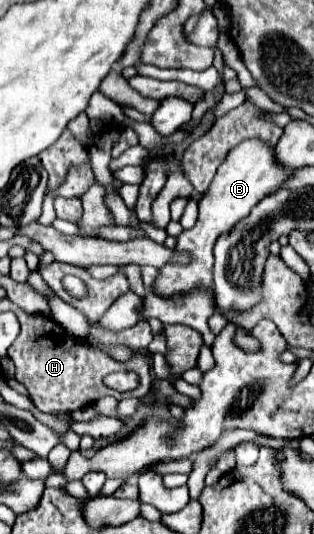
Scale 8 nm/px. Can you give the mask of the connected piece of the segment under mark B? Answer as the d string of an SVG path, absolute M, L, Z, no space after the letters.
M251 138L243 140L239 146L231 148L229 154L225 156L223 164L219 166L211 186L199 200L199 218L197 224L191 230L185 230L177 238L177 250L189 252L195 260L189 266L163 266L159 278L155 280L155 294L159 296L173 296L173 294L183 294L189 292L195 286L207 286L213 290L213 276L211 276L211 266L213 266L213 244L217 236L223 232L231 230L235 222L245 218L251 208L269 192L279 190L295 170L283 170L283 166L275 166L275 148L261 140L261 138Z

